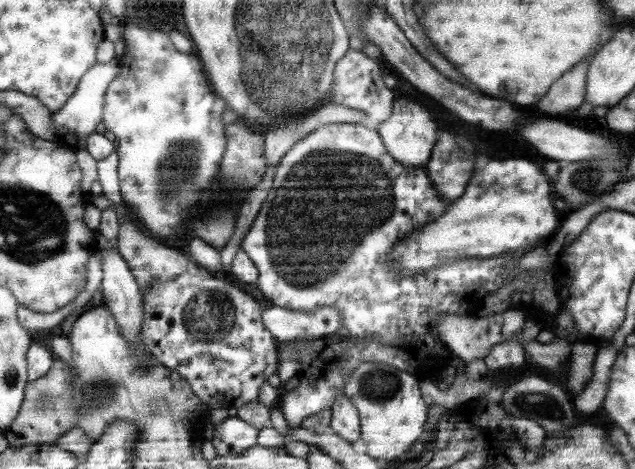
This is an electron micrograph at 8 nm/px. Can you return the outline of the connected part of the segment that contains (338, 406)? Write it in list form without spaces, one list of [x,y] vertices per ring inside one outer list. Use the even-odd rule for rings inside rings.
[[[344,394],[338,395],[331,406],[332,416],[330,430],[340,438],[353,443],[361,438],[361,420],[356,405]]]

